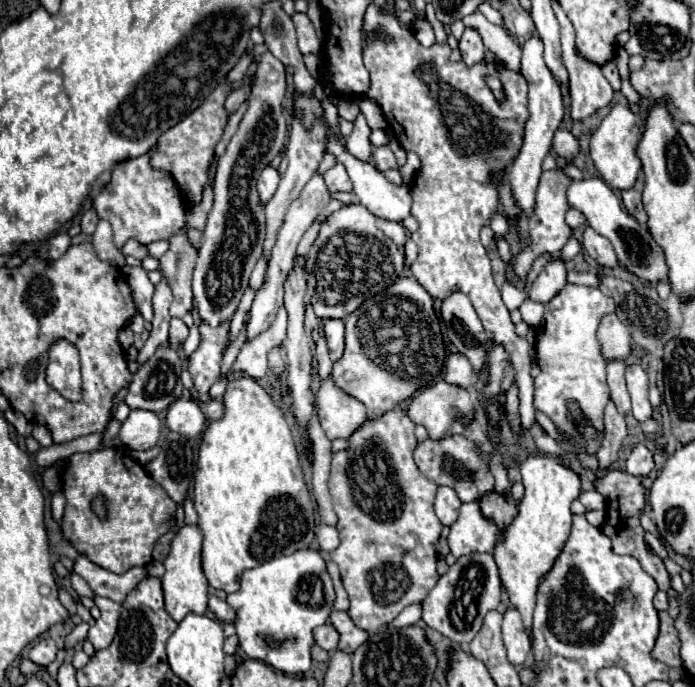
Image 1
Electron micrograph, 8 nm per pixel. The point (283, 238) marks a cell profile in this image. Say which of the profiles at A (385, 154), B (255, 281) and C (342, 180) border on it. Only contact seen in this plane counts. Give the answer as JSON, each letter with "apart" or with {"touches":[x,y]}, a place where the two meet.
{"A":"apart","B":{"touches":[263,276]},"C":{"touches":[326,185]}}

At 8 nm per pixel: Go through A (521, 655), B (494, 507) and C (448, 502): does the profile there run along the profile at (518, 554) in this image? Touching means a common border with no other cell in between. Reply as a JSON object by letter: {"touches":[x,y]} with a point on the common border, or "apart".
{"A":{"touches":[520,617]},"B":{"touches":[510,523]},"C":"apart"}

